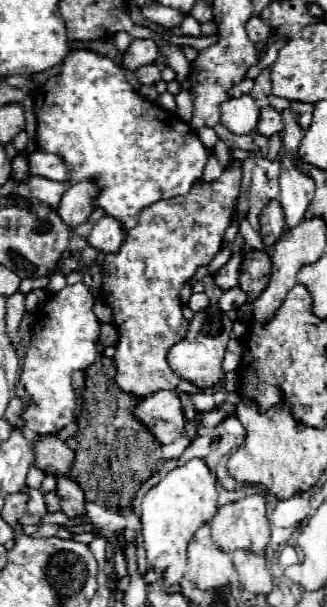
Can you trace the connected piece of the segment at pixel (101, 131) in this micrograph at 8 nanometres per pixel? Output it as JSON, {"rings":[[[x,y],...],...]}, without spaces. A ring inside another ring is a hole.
{"rings":[[[73,49],[65,57],[61,73],[39,89],[35,99],[35,117],[39,151],[59,153],[65,159],[71,175],[69,183],[95,179],[101,187],[97,205],[103,207],[107,215],[119,219],[125,229],[131,229],[137,223],[137,217],[145,207],[163,199],[187,195],[193,183],[201,179],[207,163],[207,149],[185,121],[173,113],[165,113],[161,107],[157,113],[155,103],[141,99],[131,89],[125,79],[125,71],[117,63],[89,49]]]}

